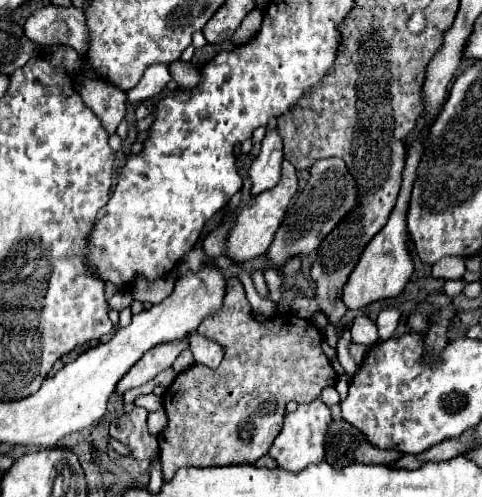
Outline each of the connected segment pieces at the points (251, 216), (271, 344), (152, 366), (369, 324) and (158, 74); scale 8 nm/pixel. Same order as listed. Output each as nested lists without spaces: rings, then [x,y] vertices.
[[[283,160],[283,172],[281,172],[281,180],[275,188],[267,190],[267,192],[261,192],[257,194],[253,200],[251,200],[251,206],[247,206],[239,216],[237,216],[237,222],[233,226],[233,230],[229,232],[229,250],[227,254],[235,260],[235,262],[247,262],[247,260],[253,260],[261,254],[265,254],[269,250],[269,246],[273,244],[273,238],[275,238],[275,232],[277,228],[281,226],[285,214],[287,214],[287,208],[289,208],[289,202],[291,198],[297,194],[297,188],[299,188],[299,182],[297,182],[297,174],[295,174],[295,168]]]
[[[237,278],[229,282],[229,294],[219,316],[203,320],[199,334],[215,340],[223,348],[223,360],[217,368],[205,364],[193,364],[189,370],[177,374],[175,382],[165,390],[163,406],[167,412],[167,428],[159,436],[159,452],[163,464],[163,480],[171,480],[173,474],[183,466],[233,466],[233,464],[253,464],[265,456],[283,428],[285,406],[291,400],[313,402],[323,388],[335,386],[335,370],[325,356],[321,344],[323,334],[309,322],[295,314],[273,316],[269,320],[255,320],[251,304],[245,296],[243,284]]]
[[[177,340],[177,344],[163,344],[163,346],[147,352],[147,356],[143,356],[143,360],[139,360],[139,364],[135,364],[135,368],[131,368],[131,372],[127,372],[127,376],[123,376],[123,380],[119,380],[115,394],[123,396],[127,390],[143,386],[149,380],[153,380],[159,372],[171,368],[177,354],[181,350],[185,350],[187,346],[189,346],[187,340]]]
[[[359,316],[353,320],[350,328],[352,340],[357,344],[373,346],[377,340],[377,326],[369,316]]]
[[[155,64],[151,68],[147,68],[145,76],[141,78],[141,82],[131,90],[127,92],[127,106],[137,106],[141,102],[145,102],[147,98],[155,96],[157,92],[161,92],[165,88],[165,84],[171,80],[169,76],[169,70],[165,64]]]

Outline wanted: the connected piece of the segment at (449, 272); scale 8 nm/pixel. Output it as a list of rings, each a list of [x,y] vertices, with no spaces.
[[[447,256],[433,266],[435,278],[449,280],[449,278],[463,278],[463,274],[465,274],[465,262],[463,258],[457,258],[457,256]]]

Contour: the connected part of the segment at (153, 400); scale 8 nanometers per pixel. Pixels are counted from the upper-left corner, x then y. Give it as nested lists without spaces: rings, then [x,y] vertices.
[[[153,393],[141,395],[135,401],[136,406],[145,408],[147,411],[152,412],[162,407],[162,398]]]

